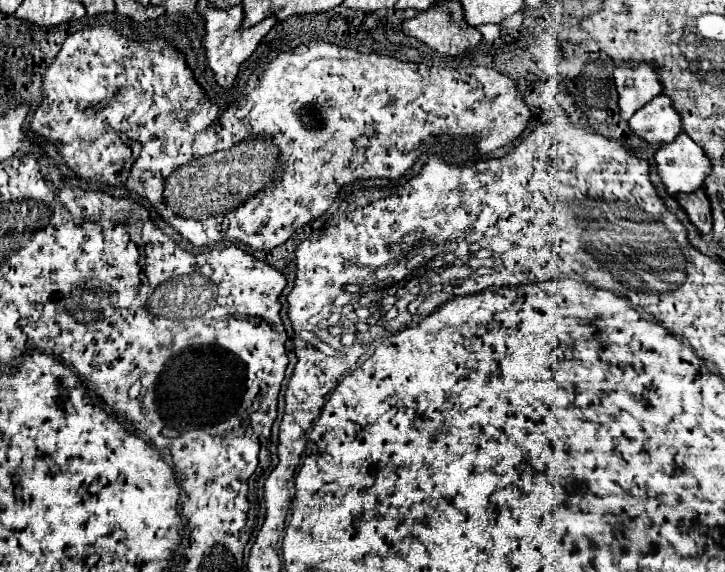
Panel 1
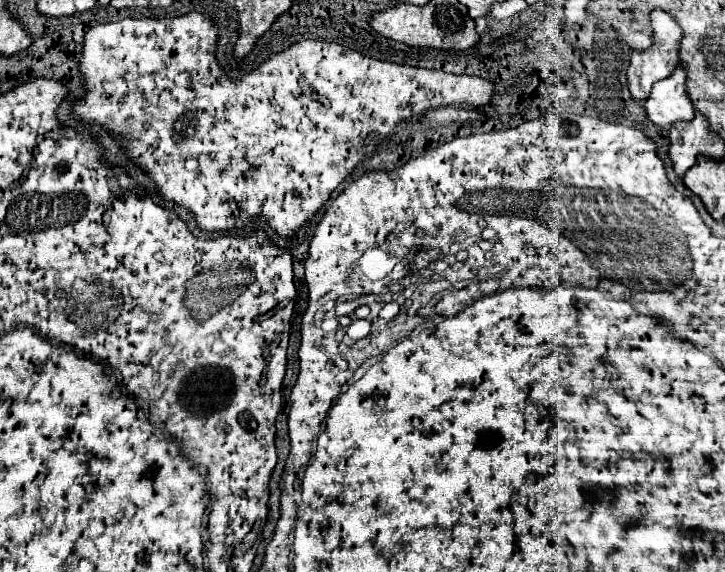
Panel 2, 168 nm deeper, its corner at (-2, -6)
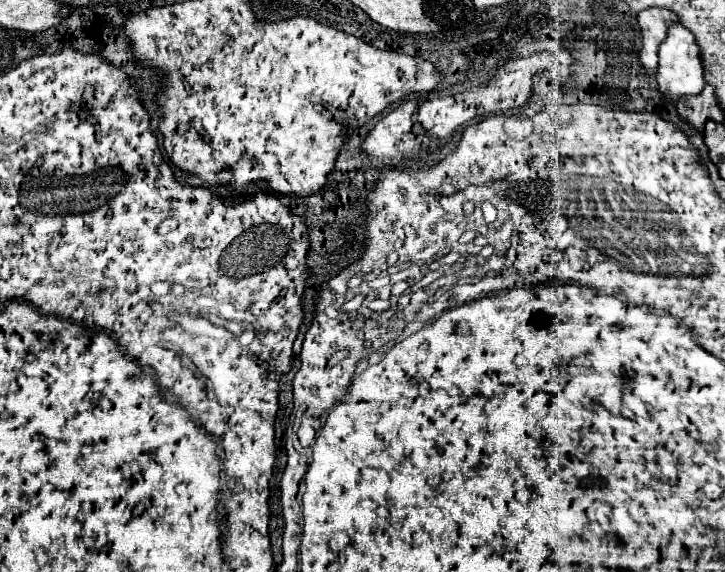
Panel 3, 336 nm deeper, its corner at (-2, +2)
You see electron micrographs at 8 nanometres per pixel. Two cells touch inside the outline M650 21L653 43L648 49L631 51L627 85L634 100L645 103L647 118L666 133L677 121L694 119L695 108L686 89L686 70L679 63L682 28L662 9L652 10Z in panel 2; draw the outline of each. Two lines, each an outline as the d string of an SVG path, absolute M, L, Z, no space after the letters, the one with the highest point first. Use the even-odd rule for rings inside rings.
M662 9L652 10L650 21L653 43L648 49L631 51L627 70L627 85L635 101L645 102L650 97L653 84L670 76L674 73L675 67L680 65L679 46L683 30L678 22L675 22L674 18Z
M683 65L675 67L674 73L655 82L650 97L645 100L647 118L666 133L677 121L694 119L695 108L686 89L687 73Z

